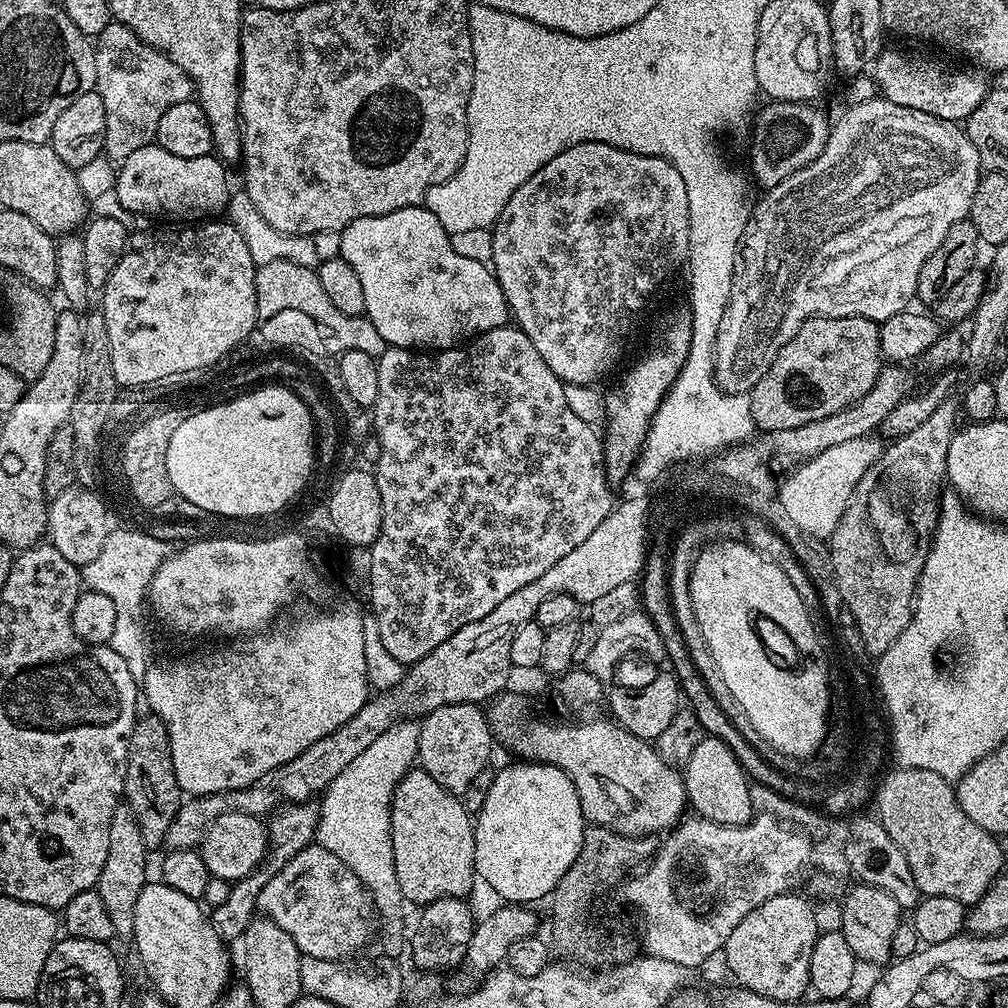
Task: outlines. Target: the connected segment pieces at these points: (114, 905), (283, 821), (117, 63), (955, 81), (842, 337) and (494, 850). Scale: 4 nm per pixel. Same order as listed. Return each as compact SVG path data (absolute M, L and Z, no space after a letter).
M127 806L117 808L110 822L110 846L106 850L106 862L95 886L106 911L110 913L110 922L114 922L117 937L131 937L134 930L134 906L138 906L138 894L142 894L150 880L148 856L150 849L142 842L142 830L138 830L138 822L132 817L132 811Z
M288 802L280 807L275 809L274 815L271 817L272 824L270 820L270 847L266 857L267 863L251 872L244 880L235 881L232 884L230 898L226 898L226 902L222 902L222 906L211 909L210 919L214 930L219 936L224 937L225 941L239 941L246 926L250 926L252 917L258 912L256 895L260 893L262 886L266 886L268 877L274 875L277 866L286 863L290 858L294 858L302 849L307 848L315 841L316 827L320 821L320 810L315 803Z
M125 24L106 26L94 38L96 50L96 86L94 91L106 106L104 152L123 162L143 144L155 141L158 118L172 104L193 99L194 82L164 53L143 44Z
M889 47L876 57L874 71L876 71L876 84L880 87L879 95L898 106L906 106L910 110L922 110L940 120L964 122L970 114L974 114L974 110L990 91L990 84L983 80L985 77L979 71L963 72L960 68L947 68L946 65L939 64L936 60L927 60L924 56L911 56L908 52L899 52L898 49L891 48Z
M815 316L804 320L798 334L778 350L770 370L752 387L748 396L752 420L761 433L767 434L806 426L806 422L818 422L818 418L838 414L838 410L849 408L874 386L881 367L877 321L861 316Z
M512 762L509 768L500 768L496 773L494 782L490 786L490 794L486 794L486 802L482 806L482 810L478 813L474 820L476 833L474 834L474 866L476 867L477 877L482 881L485 880L498 895L501 896L501 901L509 904L522 904L525 906L531 905L531 900L540 900L551 897L552 892L558 886L558 882L562 878L562 874L566 874L566 870L570 870L570 866L578 858L580 848L582 847L582 838L586 821L584 819L584 811L580 805L580 799L576 793L576 787L572 779L566 775L558 766L553 764L541 764L539 762Z

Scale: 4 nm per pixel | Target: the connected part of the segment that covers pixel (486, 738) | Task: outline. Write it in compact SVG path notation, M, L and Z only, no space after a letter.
M474 704L438 706L419 721L418 764L438 786L463 797L466 786L482 769L489 767L494 737L483 707Z

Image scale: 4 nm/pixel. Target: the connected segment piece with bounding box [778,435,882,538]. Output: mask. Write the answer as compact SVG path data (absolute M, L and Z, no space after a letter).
M875 435L863 436L850 438L850 442L842 442L839 446L830 446L830 450L822 450L822 454L797 463L793 467L796 469L781 484L779 481L778 498L786 514L790 514L790 519L807 536L831 537L858 482L882 455L882 444L876 439Z

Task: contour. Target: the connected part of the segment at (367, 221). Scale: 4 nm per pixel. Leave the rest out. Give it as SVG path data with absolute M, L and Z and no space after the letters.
M425 206L403 208L402 210L394 210L390 214L378 214L370 218L358 218L354 222L350 222L350 226L346 226L344 231L339 233L338 240L340 240L338 254L346 262L350 262L350 266L354 266L354 271L358 273L358 279L362 281L362 295L366 297L364 315L372 323L374 330L378 330L378 334L382 334L385 345L413 350L443 350L457 347L471 340L473 336L481 336L483 332L505 327L509 323L508 303L502 294L502 286L496 281L495 271L488 264L459 255L451 245L451 238L447 230L443 228L441 222L438 222L438 218L431 213L431 210Z

